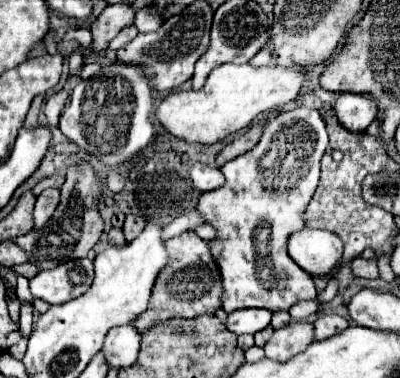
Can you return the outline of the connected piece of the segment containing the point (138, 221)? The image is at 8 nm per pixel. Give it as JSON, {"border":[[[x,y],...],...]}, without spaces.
{"border":[[[129,214],[125,218],[125,224],[123,224],[123,234],[127,238],[127,242],[131,242],[133,238],[137,238],[145,228],[145,218],[139,218],[139,216],[133,216]]]}

